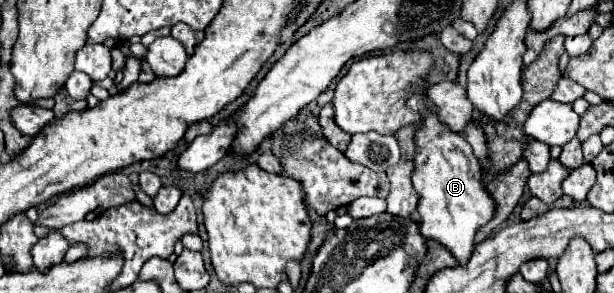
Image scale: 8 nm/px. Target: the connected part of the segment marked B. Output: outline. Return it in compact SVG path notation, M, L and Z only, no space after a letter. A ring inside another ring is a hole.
M412 96L408 100L408 106L412 110L420 110L424 120L424 124L418 126L416 132L416 174L412 178L412 184L420 194L420 232L424 238L434 238L444 244L454 254L454 258L464 264L472 256L474 236L478 228L490 222L494 214L494 202L480 182L484 168L484 164L480 166L480 162L484 162L484 154L488 152L488 146L484 146L484 134L480 134L480 130L476 130L476 126L472 124L468 124L464 130L466 138L462 138L460 134L452 134L448 128L442 128L438 118L434 114L428 114L426 96Z

